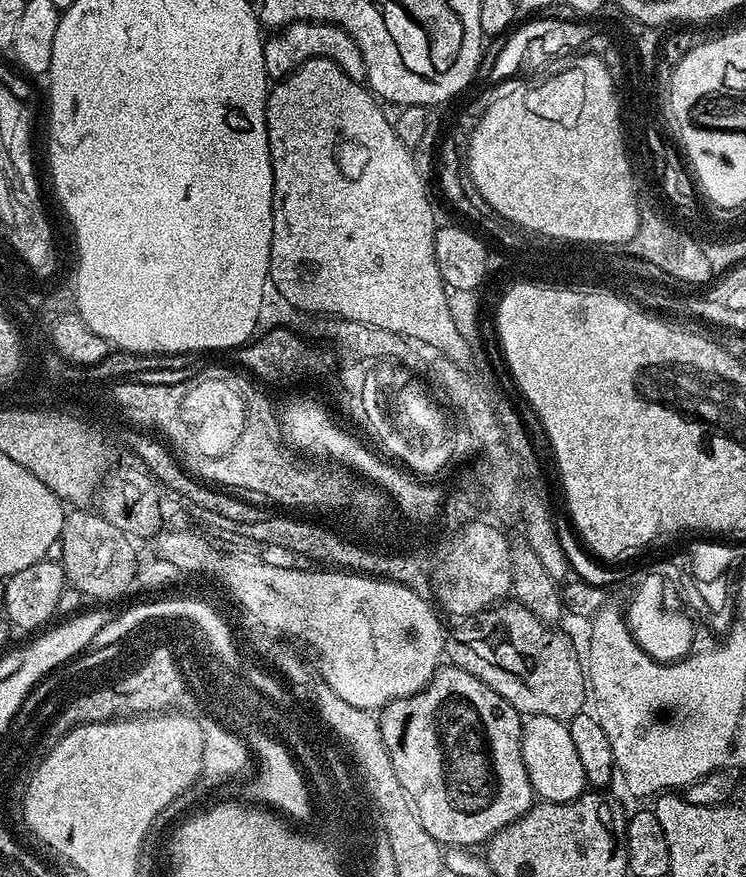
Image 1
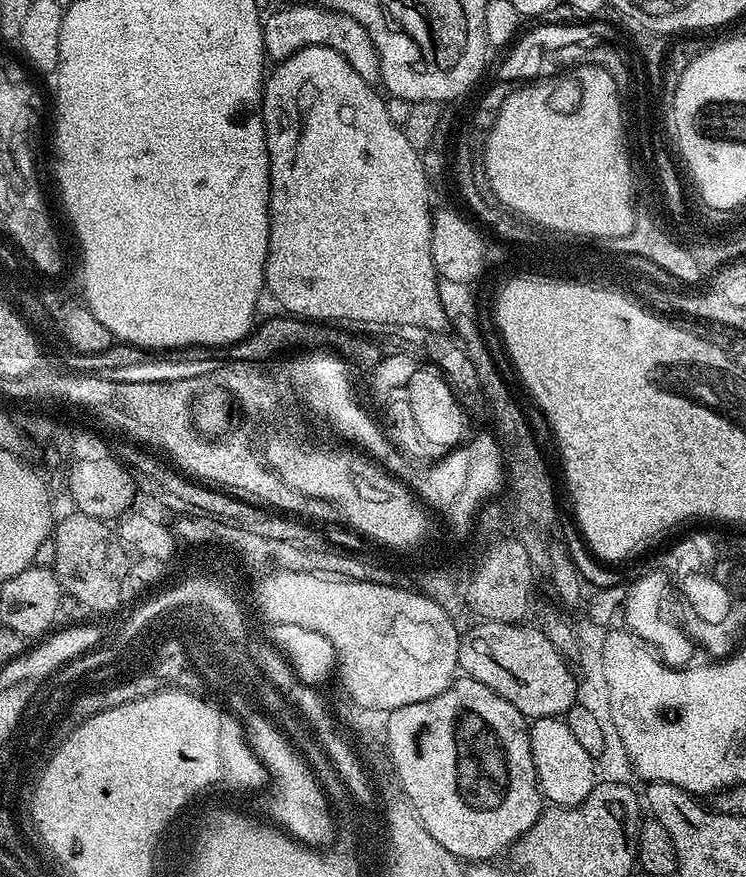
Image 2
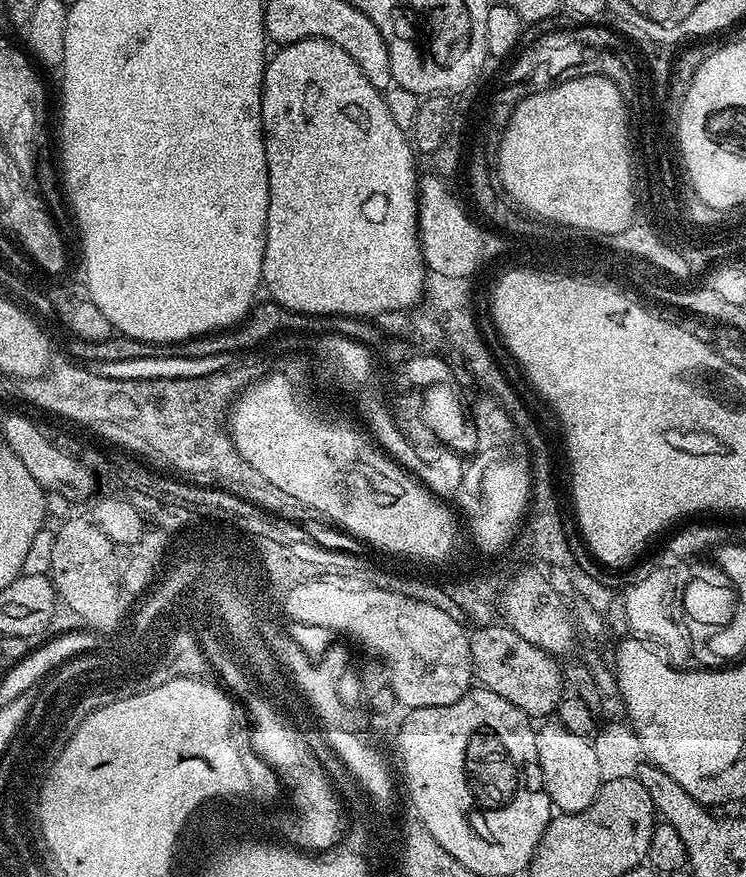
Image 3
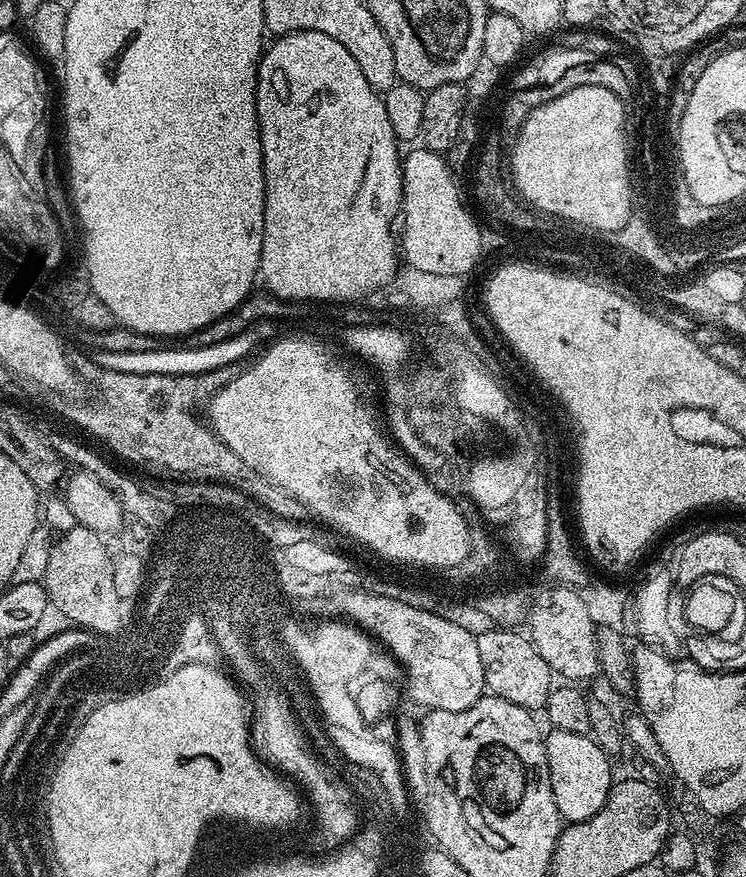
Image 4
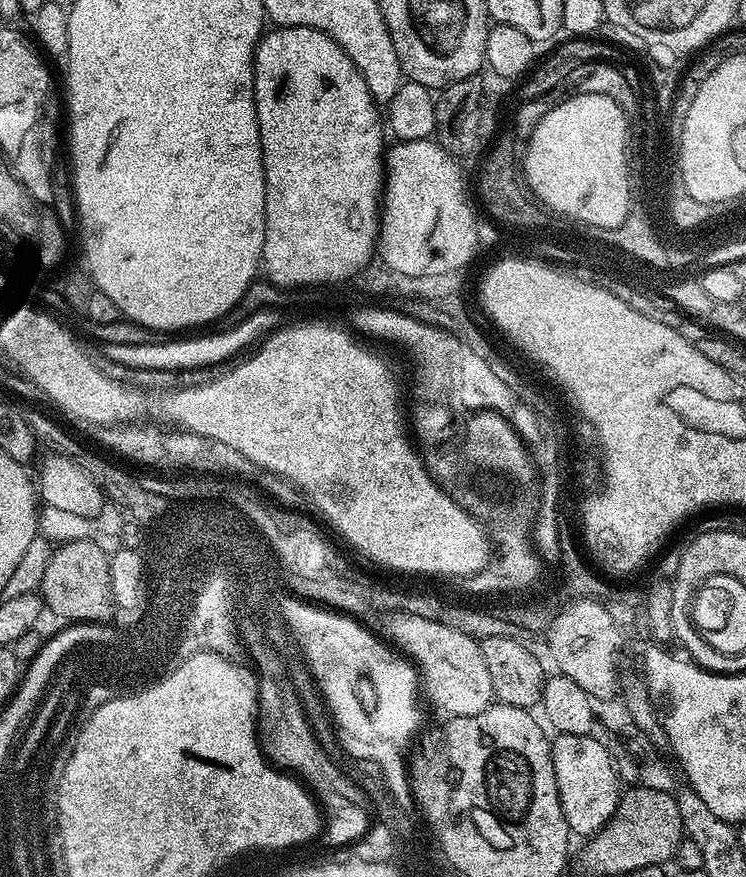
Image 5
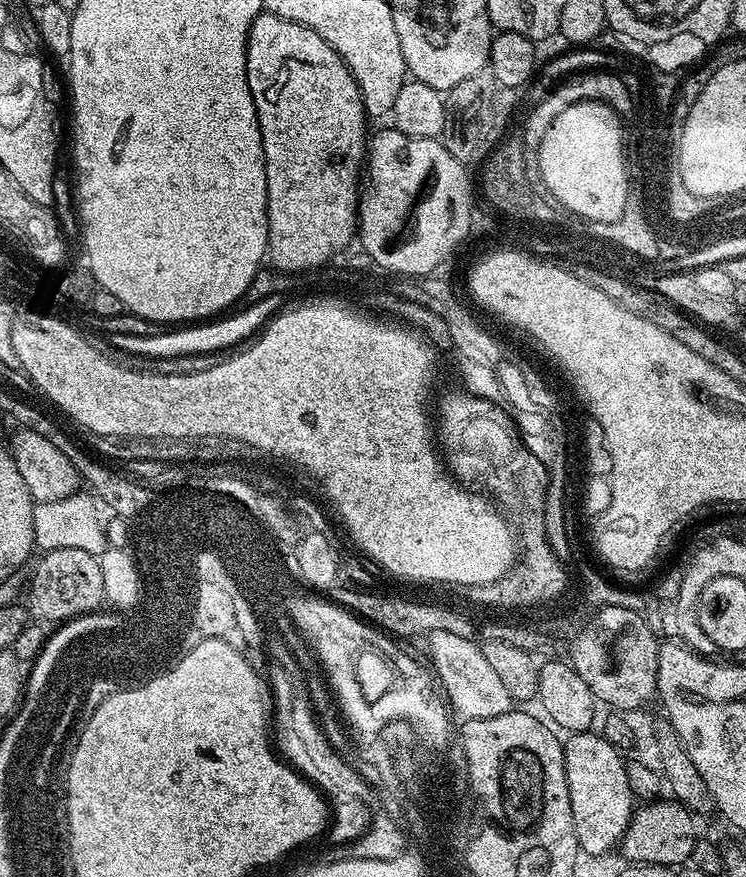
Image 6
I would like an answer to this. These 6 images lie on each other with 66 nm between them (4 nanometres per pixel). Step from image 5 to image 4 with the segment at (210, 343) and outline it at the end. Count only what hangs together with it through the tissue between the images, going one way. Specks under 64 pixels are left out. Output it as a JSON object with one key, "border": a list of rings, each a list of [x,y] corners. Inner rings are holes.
{"border":[[[265,322],[256,323],[254,328],[248,328],[242,334],[227,339],[226,342],[208,347],[199,347],[196,350],[187,348],[186,350],[154,350],[149,353],[119,353],[104,346],[94,354],[91,353],[90,362],[101,369],[113,370],[118,373],[170,374],[171,376],[206,373],[210,370],[221,369],[222,366],[243,361],[242,358],[248,355],[257,343],[263,345],[269,341],[268,334],[270,330]]]}

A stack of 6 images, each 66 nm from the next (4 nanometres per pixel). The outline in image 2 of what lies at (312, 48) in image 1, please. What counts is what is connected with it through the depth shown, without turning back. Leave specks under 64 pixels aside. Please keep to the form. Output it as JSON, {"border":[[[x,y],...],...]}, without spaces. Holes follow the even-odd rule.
{"border":[[[315,3],[292,4],[289,8],[280,8],[263,17],[264,51],[267,59],[279,62],[290,58],[298,50],[311,44],[330,46],[366,78],[366,82],[373,86],[380,84],[380,59],[366,34],[366,30],[354,18],[341,12],[331,12],[328,8],[317,8]]]}

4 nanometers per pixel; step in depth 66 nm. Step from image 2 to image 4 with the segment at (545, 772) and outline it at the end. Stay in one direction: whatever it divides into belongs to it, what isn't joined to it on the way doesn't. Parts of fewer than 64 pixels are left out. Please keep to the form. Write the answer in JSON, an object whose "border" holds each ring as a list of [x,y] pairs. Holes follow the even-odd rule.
{"border":[[[552,730],[544,736],[546,762],[550,766],[550,786],[554,790],[554,806],[558,806],[561,821],[568,824],[586,822],[602,810],[614,783],[610,756],[599,747],[591,735],[570,734],[570,730]]]}

